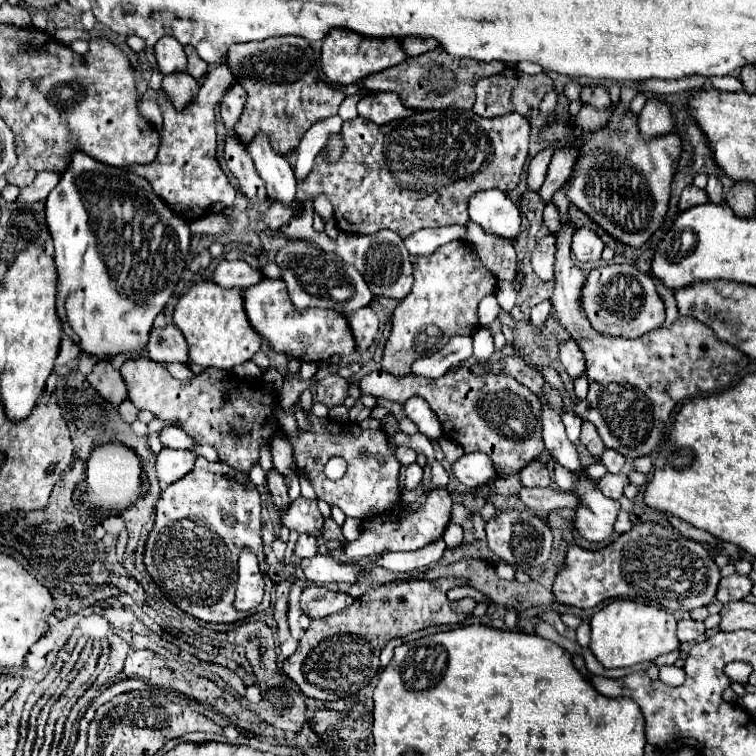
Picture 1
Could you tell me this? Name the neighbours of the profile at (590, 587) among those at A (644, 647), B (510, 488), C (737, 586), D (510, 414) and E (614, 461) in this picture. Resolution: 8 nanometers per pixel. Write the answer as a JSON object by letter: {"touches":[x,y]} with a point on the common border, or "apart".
{"A":{"touches":[665,609]},"B":"apart","C":{"touches":[717,588]},"D":"apart","E":"apart"}

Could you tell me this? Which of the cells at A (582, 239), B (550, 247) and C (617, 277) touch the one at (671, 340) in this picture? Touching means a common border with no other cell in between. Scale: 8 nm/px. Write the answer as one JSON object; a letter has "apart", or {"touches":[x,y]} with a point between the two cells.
{"A":{"touches":[571,242]},"B":{"touches":[555,256]},"C":{"touches":[607,334]}}

